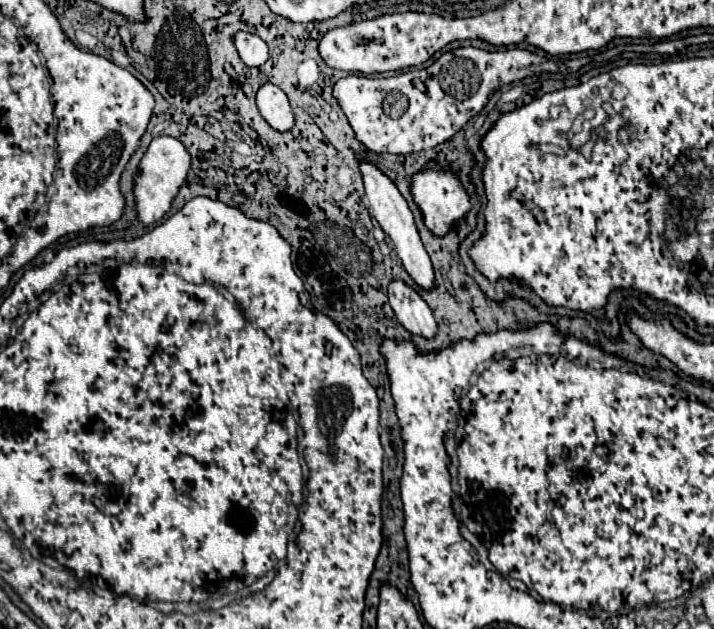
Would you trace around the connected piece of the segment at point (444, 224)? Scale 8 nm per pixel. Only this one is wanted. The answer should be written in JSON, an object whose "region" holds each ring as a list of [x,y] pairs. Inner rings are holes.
{"region":[[[430,159],[418,173],[414,173],[412,181],[410,181],[410,193],[414,197],[414,203],[418,205],[418,209],[422,211],[424,223],[430,229],[432,235],[436,237],[444,237],[448,235],[452,229],[456,229],[460,223],[466,221],[468,211],[472,209],[470,203],[470,195],[466,193],[466,189],[460,183],[460,177],[452,171],[452,169],[444,169],[438,161]]]}

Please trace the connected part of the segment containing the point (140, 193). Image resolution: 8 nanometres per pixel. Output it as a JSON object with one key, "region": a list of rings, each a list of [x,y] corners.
{"region":[[[154,137],[148,151],[144,153],[138,173],[134,179],[134,195],[136,195],[136,209],[138,209],[138,219],[144,225],[152,225],[164,217],[164,213],[170,211],[174,197],[178,195],[182,183],[188,177],[190,171],[190,153],[186,151],[184,143],[174,139],[174,137]]]}

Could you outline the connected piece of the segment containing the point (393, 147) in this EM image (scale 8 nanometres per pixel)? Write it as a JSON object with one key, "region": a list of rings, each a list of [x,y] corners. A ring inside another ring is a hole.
{"region":[[[462,47],[444,53],[440,59],[436,59],[430,67],[406,71],[394,77],[364,77],[364,75],[348,75],[334,85],[334,97],[338,105],[342,107],[344,115],[350,121],[350,127],[356,133],[356,139],[364,143],[374,153],[398,153],[408,155],[416,151],[424,151],[430,147],[436,147],[450,139],[454,133],[458,133],[472,117],[476,117],[488,103],[490,95],[498,91],[502,85],[510,85],[514,81],[520,81],[524,77],[524,65],[526,65],[526,77],[540,75],[546,71],[546,59],[538,57],[526,49],[510,47],[501,51],[480,51],[474,47]]]}

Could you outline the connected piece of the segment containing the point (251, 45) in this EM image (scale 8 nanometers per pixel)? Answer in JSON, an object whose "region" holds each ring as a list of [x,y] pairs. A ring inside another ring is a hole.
{"region":[[[240,31],[234,35],[234,43],[236,43],[240,59],[248,67],[260,67],[268,61],[268,45],[258,35]]]}

